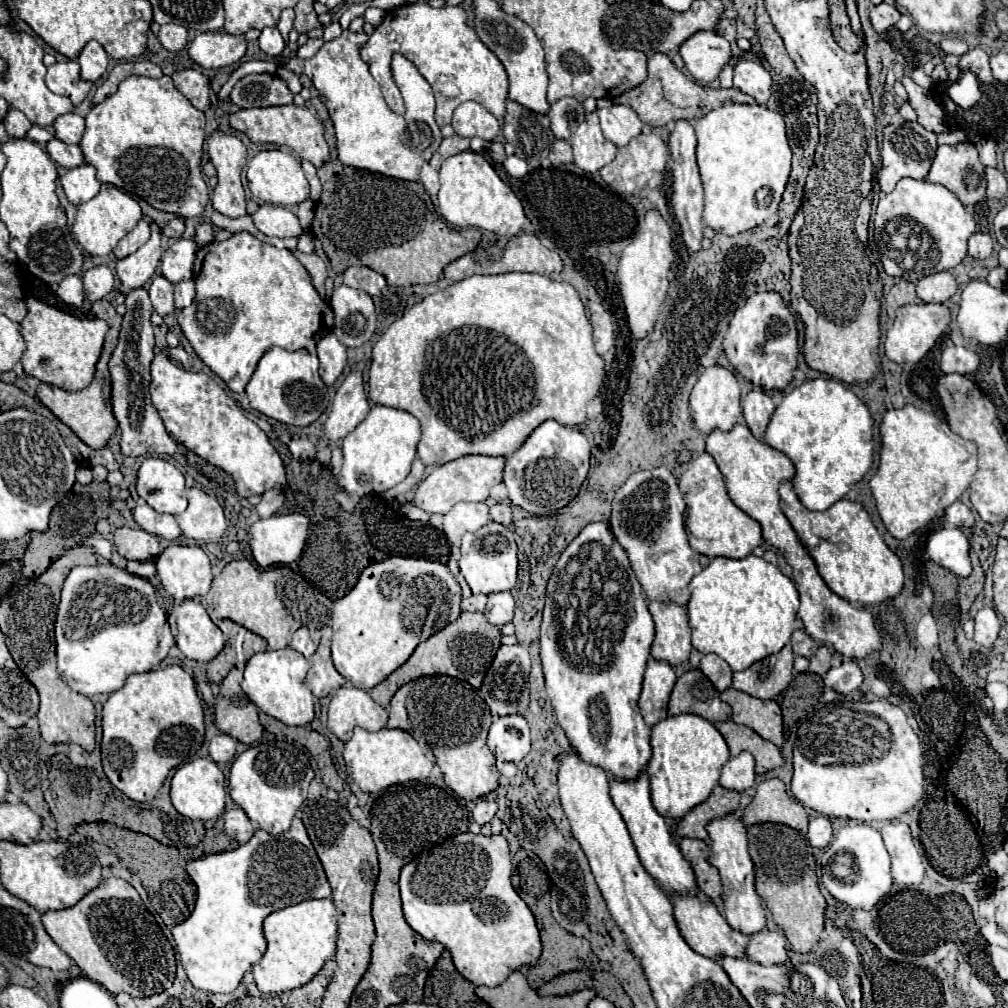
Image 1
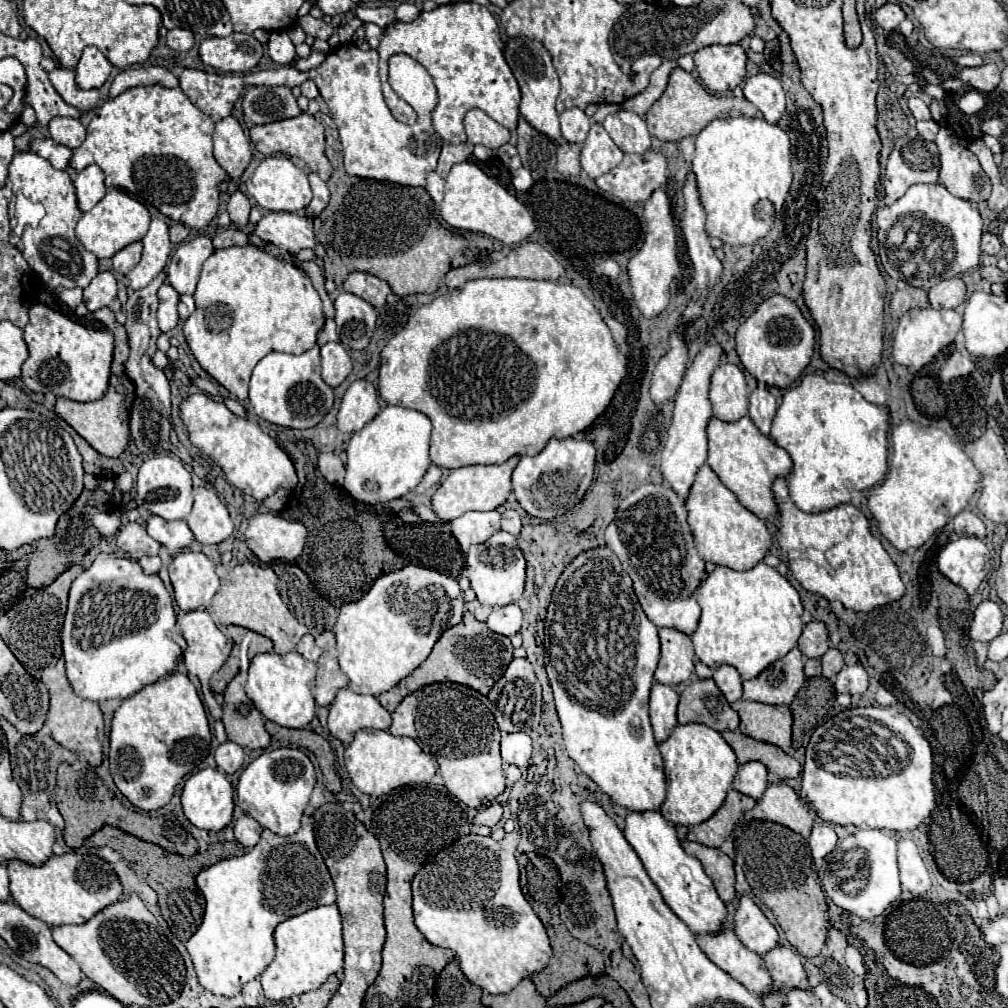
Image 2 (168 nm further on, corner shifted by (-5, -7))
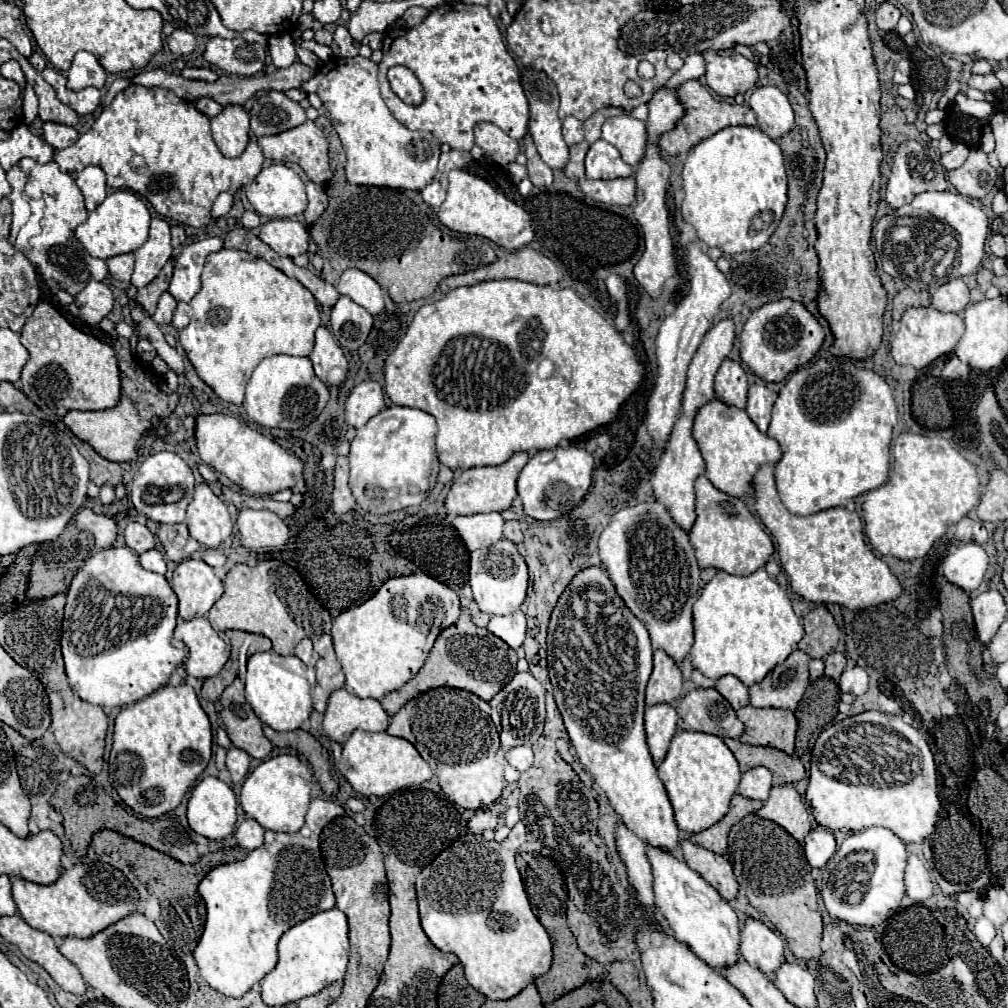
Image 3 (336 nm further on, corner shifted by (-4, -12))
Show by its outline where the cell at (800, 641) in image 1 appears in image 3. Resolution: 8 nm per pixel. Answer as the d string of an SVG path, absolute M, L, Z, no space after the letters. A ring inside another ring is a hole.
M824 604L812 608L804 616L804 632L806 634L800 640L798 648L802 652L808 652L810 658L828 656L836 648L840 638L840 628Z

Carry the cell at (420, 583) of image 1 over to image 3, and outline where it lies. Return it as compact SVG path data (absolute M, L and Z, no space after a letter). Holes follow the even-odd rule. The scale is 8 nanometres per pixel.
M424 572L390 578L388 582L382 584L382 588L370 600L366 600L364 604L356 606L356 608L342 612L332 624L330 634L334 640L334 650L336 650L336 656L342 664L344 676L346 676L344 688L358 698L376 698L376 700L380 700L388 692L402 688L422 668L436 636L444 628L454 624L458 620L458 616L460 616L458 594L452 588L448 588L446 584L426 576Z

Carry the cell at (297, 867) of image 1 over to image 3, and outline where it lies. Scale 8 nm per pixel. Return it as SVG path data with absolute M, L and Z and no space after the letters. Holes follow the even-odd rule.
M314 798L306 824L298 832L266 830L266 842L242 862L222 864L206 874L198 892L206 902L208 916L194 958L202 978L212 988L242 998L252 984L260 982L276 966L276 942L288 928L336 906L318 842L322 828L344 814L346 810L338 802Z

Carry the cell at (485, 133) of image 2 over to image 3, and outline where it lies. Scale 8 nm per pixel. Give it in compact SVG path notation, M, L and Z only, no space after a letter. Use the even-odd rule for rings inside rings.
M478 122L474 128L474 136L476 144L500 166L514 162L520 152L520 144L490 122Z

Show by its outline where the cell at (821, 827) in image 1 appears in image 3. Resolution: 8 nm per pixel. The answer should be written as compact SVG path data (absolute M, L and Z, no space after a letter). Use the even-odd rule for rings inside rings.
M826 828L810 830L804 840L804 852L812 868L822 868L830 860L830 856L836 852L834 834Z

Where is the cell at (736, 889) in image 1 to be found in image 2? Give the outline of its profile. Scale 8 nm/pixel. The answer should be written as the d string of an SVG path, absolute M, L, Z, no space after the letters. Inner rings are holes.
M739 895L739 903L735 909L735 933L747 949L759 955L765 955L765 951L777 945L775 927L749 895Z

